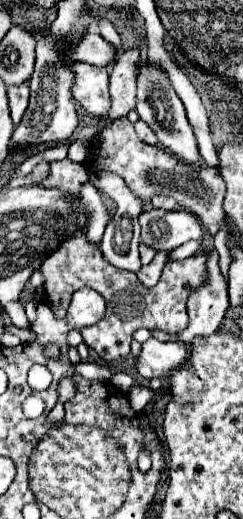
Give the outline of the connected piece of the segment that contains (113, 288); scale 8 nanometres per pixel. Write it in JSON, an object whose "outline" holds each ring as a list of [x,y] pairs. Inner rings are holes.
{"outline":[[[77,234],[75,238],[63,242],[63,246],[43,262],[39,272],[45,276],[43,288],[45,288],[46,302],[50,304],[56,318],[63,316],[63,310],[68,309],[73,292],[77,292],[79,288],[85,288],[85,286],[93,288],[105,298],[107,302],[105,316],[97,324],[83,328],[81,336],[89,348],[93,348],[103,360],[111,362],[111,360],[125,360],[129,356],[129,342],[133,339],[132,334],[140,328],[177,333],[187,327],[189,318],[186,303],[189,294],[201,284],[205,284],[206,265],[207,254],[205,253],[177,260],[177,262],[167,262],[159,282],[153,288],[146,288],[141,286],[141,282],[133,272],[117,270],[115,266],[111,266],[103,258],[99,246],[93,246],[85,240],[85,234]]]}

